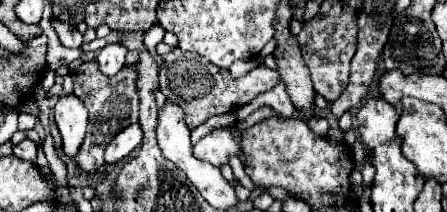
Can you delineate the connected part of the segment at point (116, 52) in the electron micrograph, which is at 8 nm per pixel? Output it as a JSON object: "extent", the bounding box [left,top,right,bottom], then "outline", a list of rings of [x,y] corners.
{"extent":[97,43,127,75],"outline":[[[121,43],[105,45],[97,55],[99,69],[105,75],[115,75],[125,65],[125,55],[127,55],[127,47],[125,45],[121,45]]]}

